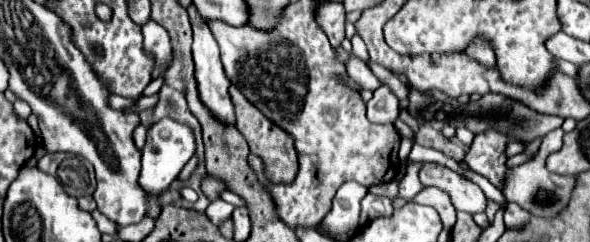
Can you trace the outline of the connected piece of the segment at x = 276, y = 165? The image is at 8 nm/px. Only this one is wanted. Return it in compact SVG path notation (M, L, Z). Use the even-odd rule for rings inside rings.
M232 84L230 86L230 96L236 108L236 128L240 130L240 134L246 138L250 152L262 156L264 164L266 164L266 174L272 182L288 182L292 180L292 176L296 176L296 150L292 144L292 138L288 134L284 134L284 130L276 128L276 124L272 124L260 110L256 110L244 96L242 92Z

